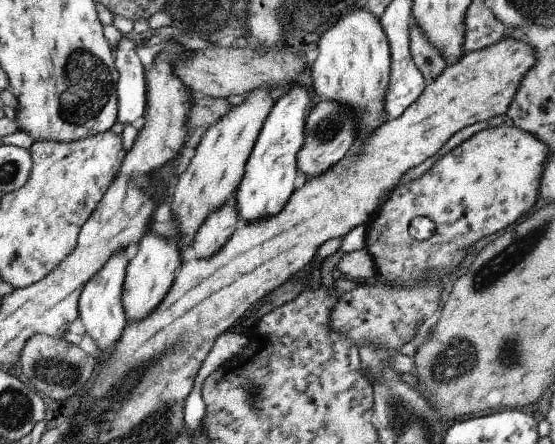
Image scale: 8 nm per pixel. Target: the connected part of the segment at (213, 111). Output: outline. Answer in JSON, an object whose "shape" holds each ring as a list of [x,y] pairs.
{"shape":[[[210,96],[202,97],[202,99],[192,98],[192,107],[190,107],[190,115],[188,115],[187,129],[188,137],[186,137],[185,147],[196,149],[202,136],[212,125],[216,125],[226,113],[234,106],[230,105],[227,99],[213,98]]]}

